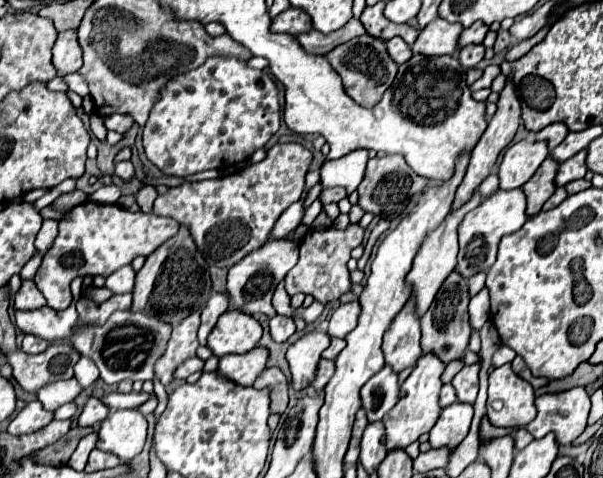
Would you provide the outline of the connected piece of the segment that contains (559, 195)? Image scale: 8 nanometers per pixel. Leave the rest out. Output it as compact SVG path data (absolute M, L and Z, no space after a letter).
M558 187L554 193L552 193L552 197L544 203L544 207L542 207L542 211L548 211L548 209L554 209L558 203L562 203L564 199L568 197L568 193L566 193L566 189L564 187Z

